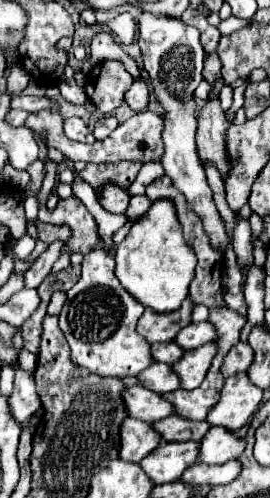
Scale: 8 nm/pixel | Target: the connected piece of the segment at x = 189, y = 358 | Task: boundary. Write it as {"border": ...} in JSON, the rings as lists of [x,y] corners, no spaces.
{"border":[[[215,342],[203,344],[201,348],[187,350],[179,362],[173,364],[173,370],[181,378],[181,388],[193,390],[195,386],[201,386],[215,354],[217,354],[217,345]]]}

